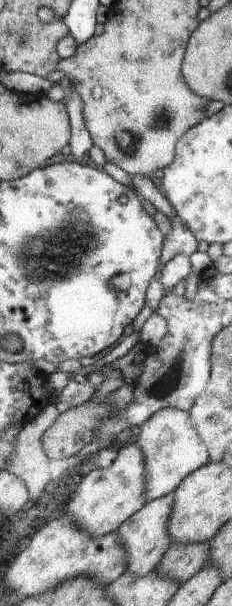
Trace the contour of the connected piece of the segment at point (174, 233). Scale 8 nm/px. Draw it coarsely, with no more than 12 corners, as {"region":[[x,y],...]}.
{"region":[[177,214],[170,217],[162,262],[190,257],[198,241]]}

